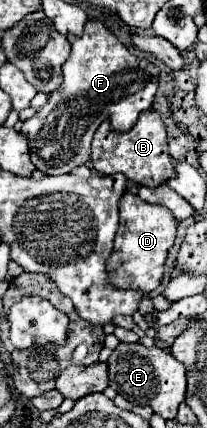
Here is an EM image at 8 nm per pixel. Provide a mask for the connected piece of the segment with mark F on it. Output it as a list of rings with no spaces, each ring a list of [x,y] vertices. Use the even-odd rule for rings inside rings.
[[[88,21],[84,27],[84,35],[68,35],[68,41],[72,45],[72,53],[62,67],[64,81],[60,89],[54,91],[46,105],[32,119],[24,121],[20,129],[20,133],[28,137],[30,157],[34,165],[46,175],[66,175],[74,167],[86,165],[86,161],[90,159],[90,143],[100,123],[106,121],[108,115],[116,115],[116,133],[126,133],[136,123],[138,115],[152,107],[158,89],[158,67],[152,65],[148,59],[130,55],[130,51],[100,21]]]

